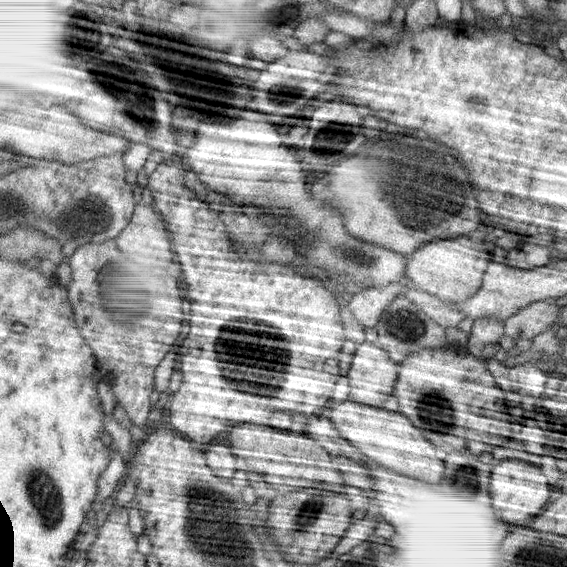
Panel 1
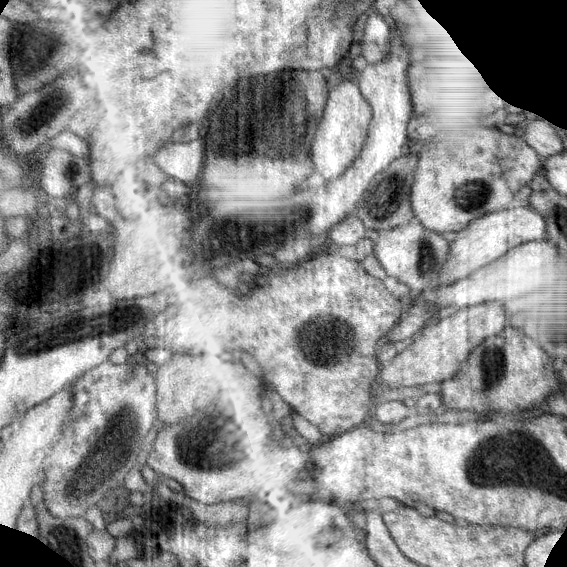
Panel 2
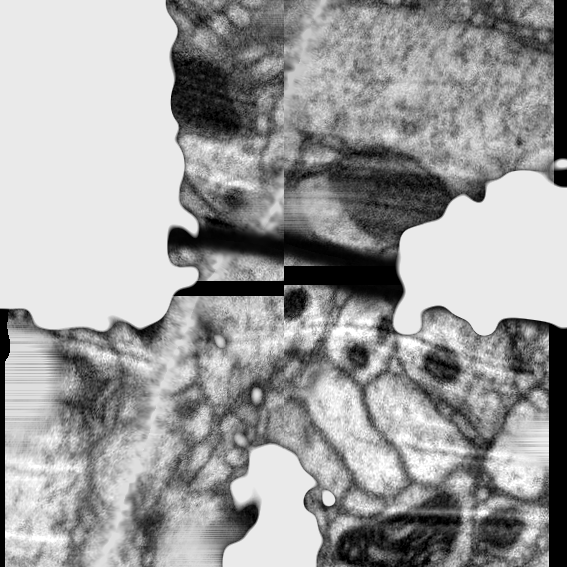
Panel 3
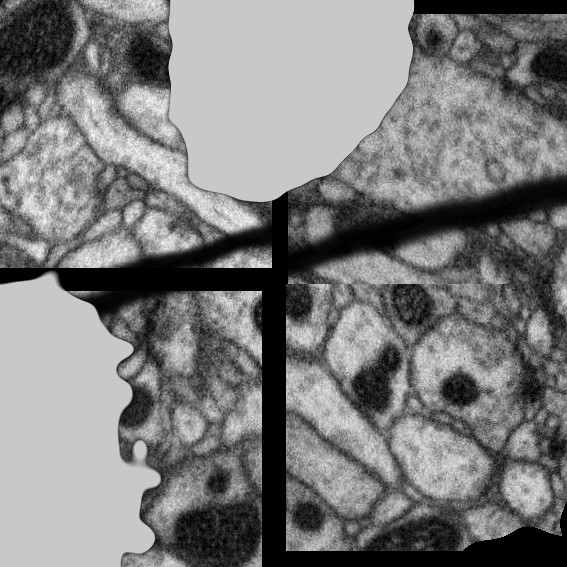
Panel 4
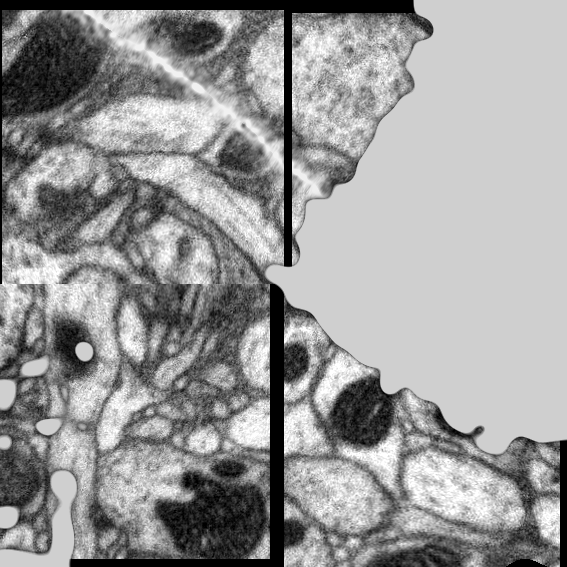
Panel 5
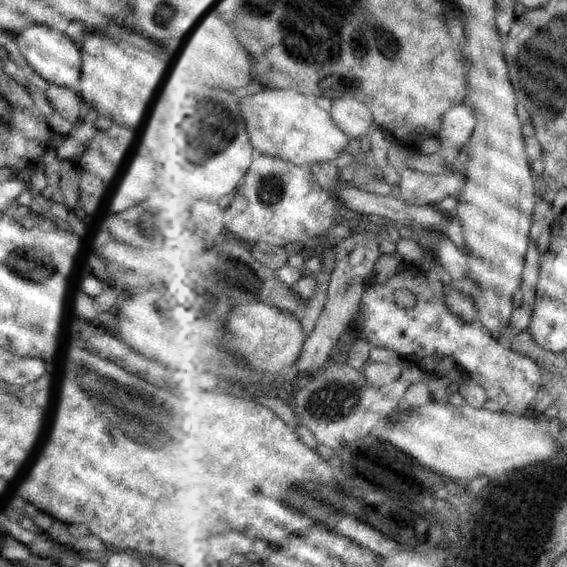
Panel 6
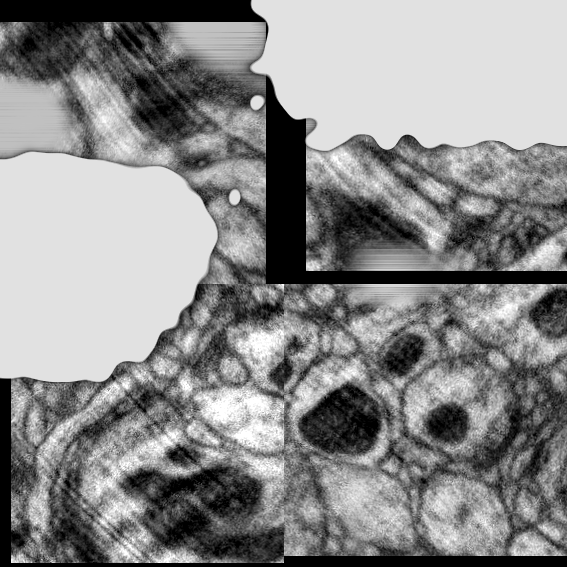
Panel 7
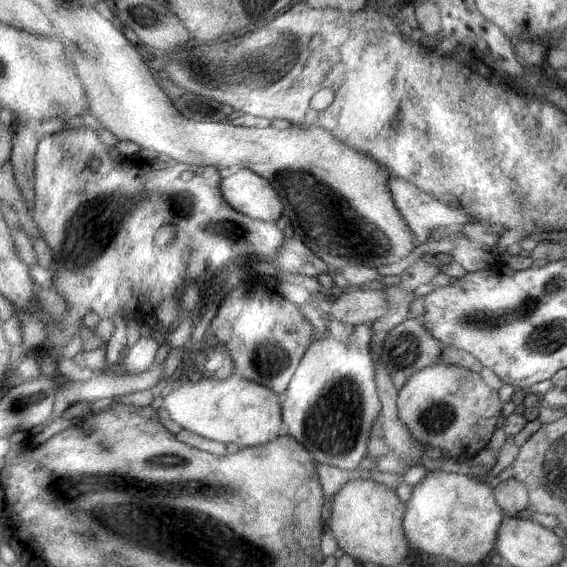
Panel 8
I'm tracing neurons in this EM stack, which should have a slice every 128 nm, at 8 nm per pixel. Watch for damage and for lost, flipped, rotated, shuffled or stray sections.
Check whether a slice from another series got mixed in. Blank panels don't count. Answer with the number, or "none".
none

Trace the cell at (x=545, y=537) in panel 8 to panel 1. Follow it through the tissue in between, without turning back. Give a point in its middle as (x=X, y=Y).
(x=519, y=489)

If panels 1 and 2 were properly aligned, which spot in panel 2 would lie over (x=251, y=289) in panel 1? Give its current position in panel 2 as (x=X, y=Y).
(x=271, y=298)

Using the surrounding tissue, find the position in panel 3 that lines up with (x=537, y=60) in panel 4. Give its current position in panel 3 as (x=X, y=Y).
(x=524, y=6)

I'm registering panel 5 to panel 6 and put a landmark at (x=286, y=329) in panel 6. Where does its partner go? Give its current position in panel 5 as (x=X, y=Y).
(x=277, y=228)

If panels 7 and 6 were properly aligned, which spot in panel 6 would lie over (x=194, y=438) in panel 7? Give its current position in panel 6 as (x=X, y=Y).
(x=363, y=109)

